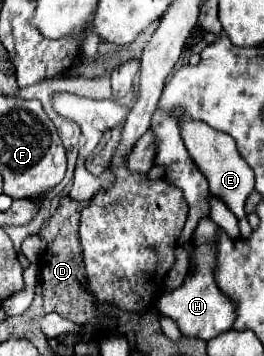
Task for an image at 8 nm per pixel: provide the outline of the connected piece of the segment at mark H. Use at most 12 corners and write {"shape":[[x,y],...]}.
{"shape":[[199,219],[193,267],[161,295],[187,337],[233,329],[237,305],[215,283],[219,227]]}

